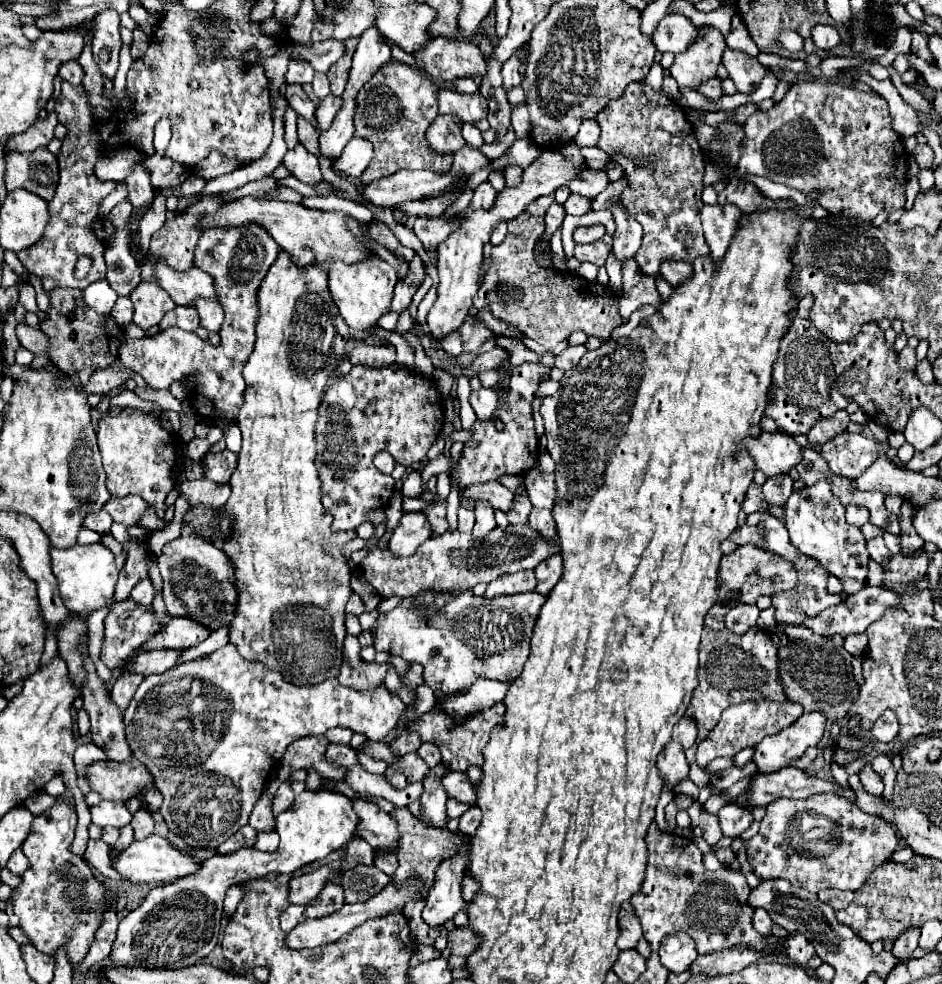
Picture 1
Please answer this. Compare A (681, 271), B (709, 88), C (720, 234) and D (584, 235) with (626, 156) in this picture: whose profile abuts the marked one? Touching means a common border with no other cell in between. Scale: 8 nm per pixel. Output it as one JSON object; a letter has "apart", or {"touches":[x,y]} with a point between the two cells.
{"A":{"touches":[673,260]},"B":"apart","C":{"touches":[703,229]},"D":"apart"}

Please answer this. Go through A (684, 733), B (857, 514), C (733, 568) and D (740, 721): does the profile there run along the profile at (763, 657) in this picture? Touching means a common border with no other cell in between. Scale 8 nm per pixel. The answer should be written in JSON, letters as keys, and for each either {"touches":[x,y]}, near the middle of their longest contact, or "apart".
{"A":{"touches":[695,726]},"B":"apart","C":{"touches":[714,629]},"D":{"touches":[739,703]}}

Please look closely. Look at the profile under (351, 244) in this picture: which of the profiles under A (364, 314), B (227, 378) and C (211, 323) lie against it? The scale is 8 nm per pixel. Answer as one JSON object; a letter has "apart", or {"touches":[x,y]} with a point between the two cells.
{"A":{"touches":[349,263]},"B":{"touches":[243,225]},"C":"apart"}

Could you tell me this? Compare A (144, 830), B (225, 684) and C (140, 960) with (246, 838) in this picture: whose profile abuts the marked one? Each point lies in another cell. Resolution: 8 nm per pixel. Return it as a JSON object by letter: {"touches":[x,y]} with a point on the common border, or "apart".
{"A":"apart","B":{"touches":[230,836]},"C":{"touches":[228,852]}}

